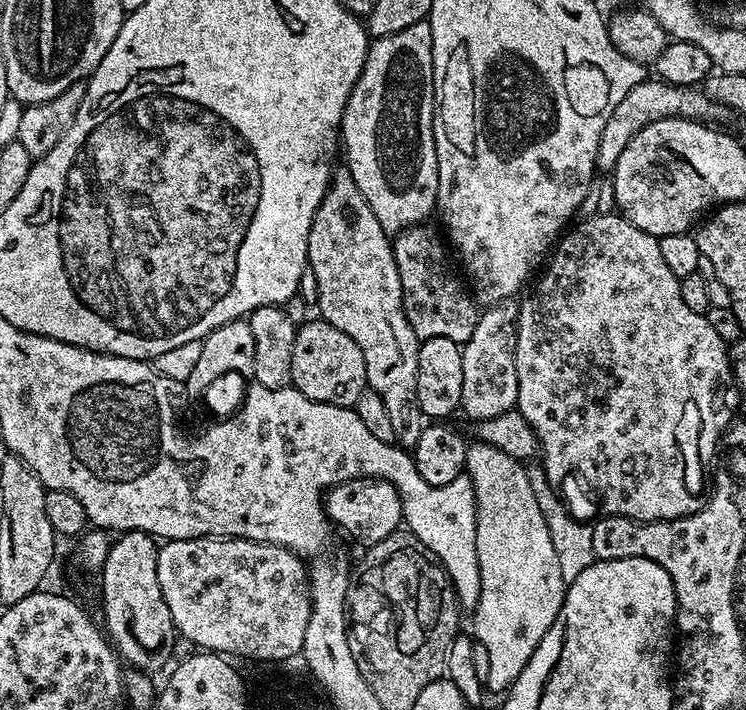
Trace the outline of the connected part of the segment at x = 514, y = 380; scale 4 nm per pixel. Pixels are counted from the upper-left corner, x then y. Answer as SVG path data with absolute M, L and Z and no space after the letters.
M515 299L501 300L485 307L477 315L474 334L462 345L462 394L460 408L469 416L469 421L494 418L497 414L506 414L516 408L518 398L518 370L516 369L516 318L518 304Z

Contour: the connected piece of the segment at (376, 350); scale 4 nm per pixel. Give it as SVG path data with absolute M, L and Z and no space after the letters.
M346 166L337 167L314 214L308 239L308 267L314 270L314 278L318 278L316 304L323 320L330 322L330 326L338 326L342 334L358 342L358 350L362 350L362 362L366 362L367 387L378 394L378 398L382 398L382 406L386 406L386 415L394 425L399 447L411 450L416 447L418 438L422 438L422 430L426 427L426 417L420 409L416 393L421 340L414 334L404 313L402 278L398 274L392 245L389 233L378 222L374 210L370 210L370 202L366 202L366 194L358 190L358 182L354 182L350 170Z

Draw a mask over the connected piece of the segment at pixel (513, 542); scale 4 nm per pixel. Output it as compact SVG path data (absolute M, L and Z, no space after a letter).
M472 442L468 446L464 472L470 478L470 482L473 483L474 494L476 495L477 552L479 573L481 574L481 597L478 599L478 604L472 616L474 618L472 620L473 630L471 629L471 631L478 643L486 646L490 657L490 678L486 681L487 691L489 693L500 692L499 694L504 694L512 687L512 683L518 678L518 674L522 674L522 670L526 670L526 662L530 662L530 658L534 654L536 647L542 642L546 630L550 630L554 618L558 618L558 610L564 601L566 585L562 572L558 568L558 557L550 540L550 532L547 529L545 519L542 518L542 512L538 508L537 499L534 498L533 487L530 486L528 468L521 461L510 458L510 454L502 454L502 450L498 450L492 444Z

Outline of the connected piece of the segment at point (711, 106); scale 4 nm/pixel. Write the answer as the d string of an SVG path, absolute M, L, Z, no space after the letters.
M645 78L629 90L626 98L622 98L618 106L614 106L614 114L606 118L602 138L598 138L597 169L601 173L604 171L604 174L611 173L618 158L622 158L622 150L626 150L630 138L634 138L634 134L648 126L650 122L678 118L679 120L696 120L699 124L709 126L724 126L728 116L730 116L729 108L714 102L714 98L706 95L703 87L674 86L659 78Z

